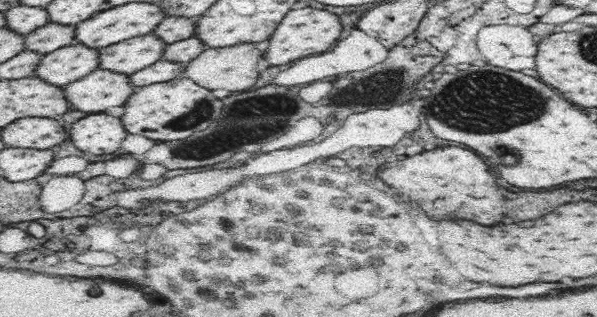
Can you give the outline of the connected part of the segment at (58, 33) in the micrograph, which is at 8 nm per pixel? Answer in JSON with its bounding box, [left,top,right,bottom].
[24,23,75,55]

